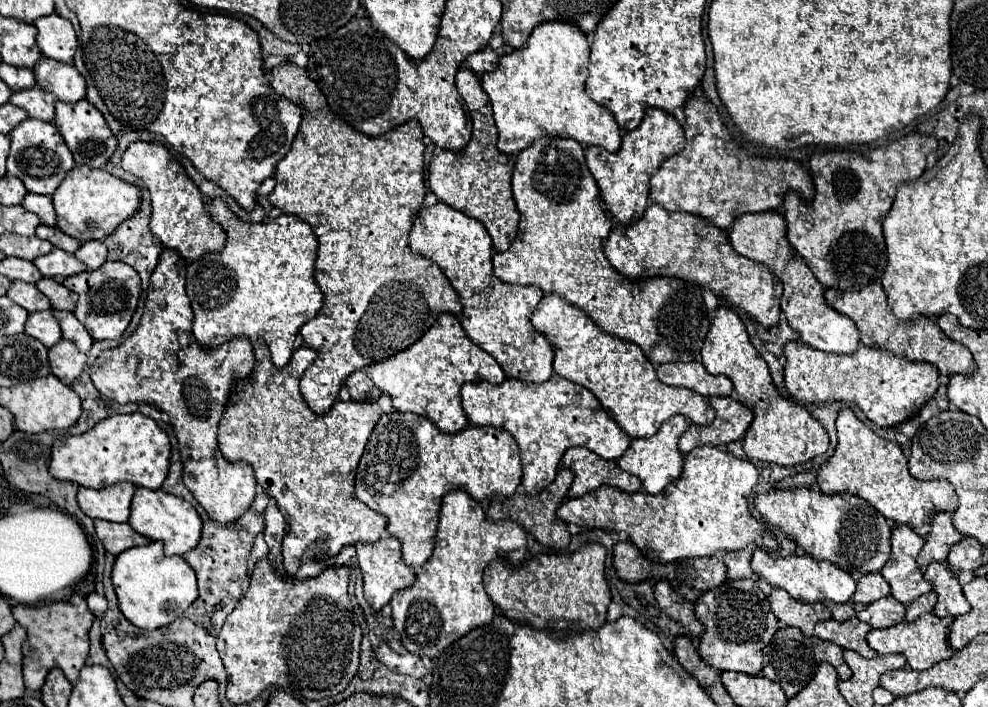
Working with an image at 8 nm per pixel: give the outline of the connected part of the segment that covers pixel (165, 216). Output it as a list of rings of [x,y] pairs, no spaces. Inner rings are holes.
[[[134,141],[122,155],[122,167],[140,177],[152,197],[150,229],[164,247],[176,249],[184,259],[198,259],[208,251],[222,251],[226,233],[220,223],[214,223],[204,207],[202,193],[186,175],[184,167],[158,141]]]

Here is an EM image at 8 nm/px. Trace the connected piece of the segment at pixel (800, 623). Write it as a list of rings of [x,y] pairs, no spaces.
[[[780,587],[772,589],[772,593],[768,595],[768,601],[770,601],[770,607],[772,607],[774,615],[778,617],[778,621],[782,625],[798,627],[808,637],[814,635],[814,625],[818,621],[816,605],[796,601]]]

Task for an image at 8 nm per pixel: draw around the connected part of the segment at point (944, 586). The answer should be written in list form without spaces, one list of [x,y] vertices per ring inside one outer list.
[[[930,563],[930,567],[924,571],[924,577],[934,585],[934,591],[938,593],[934,615],[960,617],[970,611],[970,605],[958,583],[958,575],[950,571],[950,563]]]

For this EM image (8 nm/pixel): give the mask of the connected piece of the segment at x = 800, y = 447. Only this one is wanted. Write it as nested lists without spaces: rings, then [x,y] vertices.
[[[718,307],[710,331],[702,347],[702,363],[712,375],[728,375],[734,383],[734,391],[740,403],[748,405],[754,413],[754,419],[744,435],[744,451],[750,459],[760,459],[780,465],[800,465],[808,459],[826,453],[828,433],[818,419],[814,419],[800,403],[784,398],[778,393],[766,361],[758,355],[754,345],[748,339],[746,325],[728,307]]]

